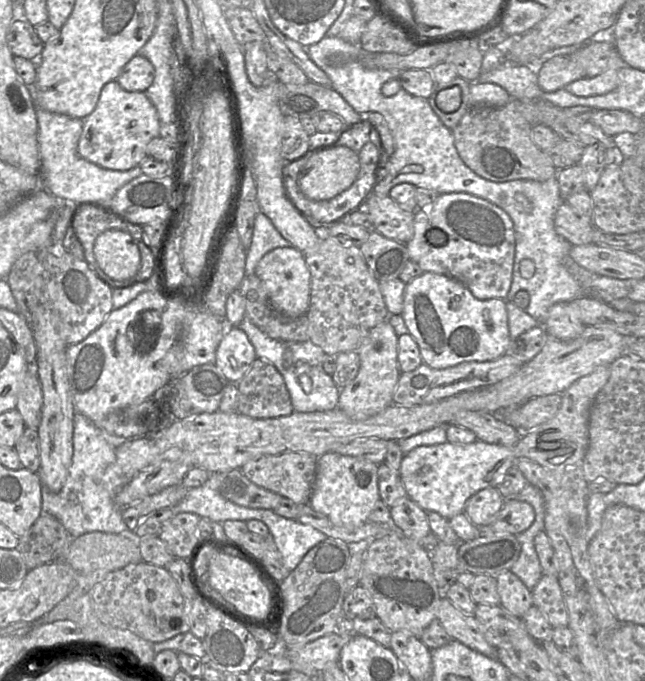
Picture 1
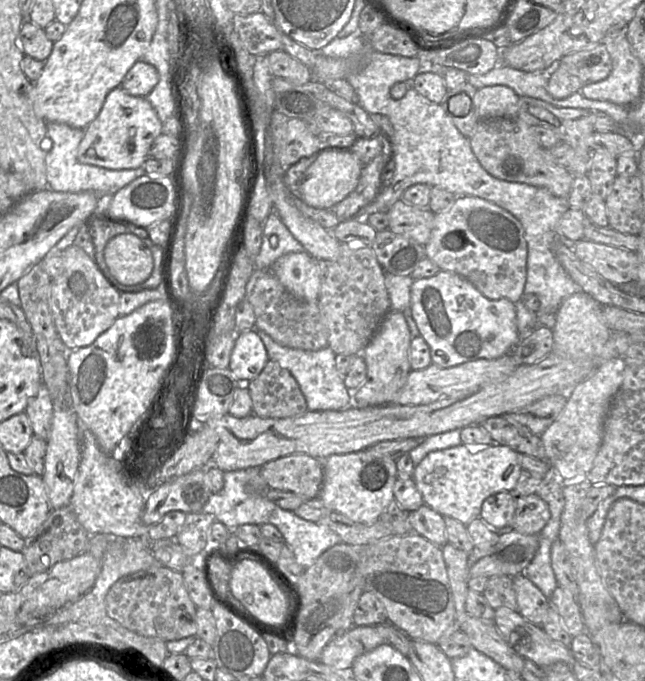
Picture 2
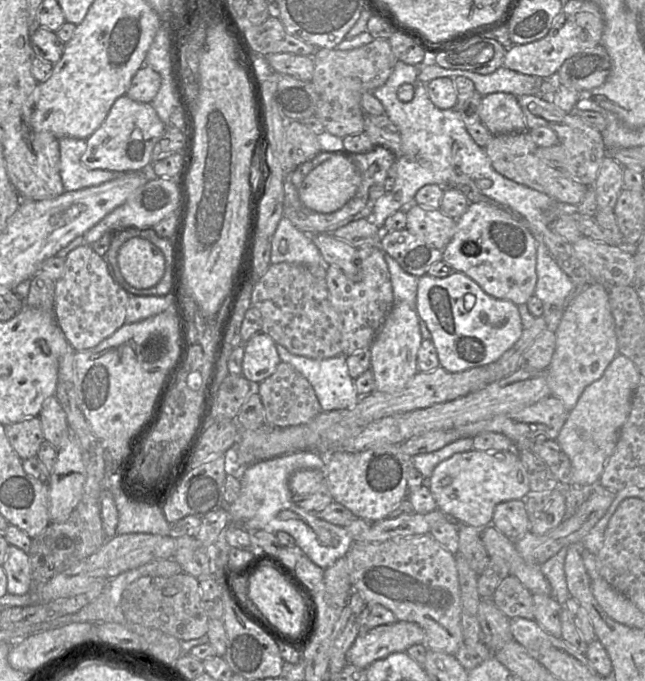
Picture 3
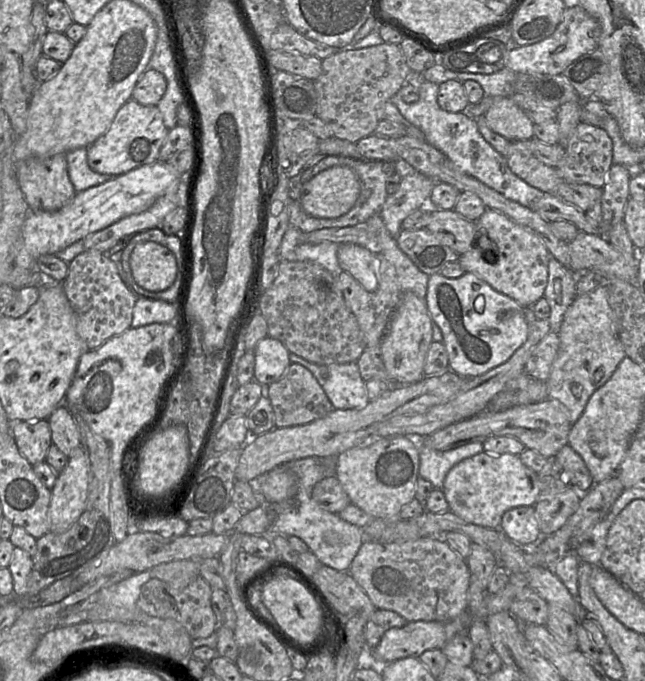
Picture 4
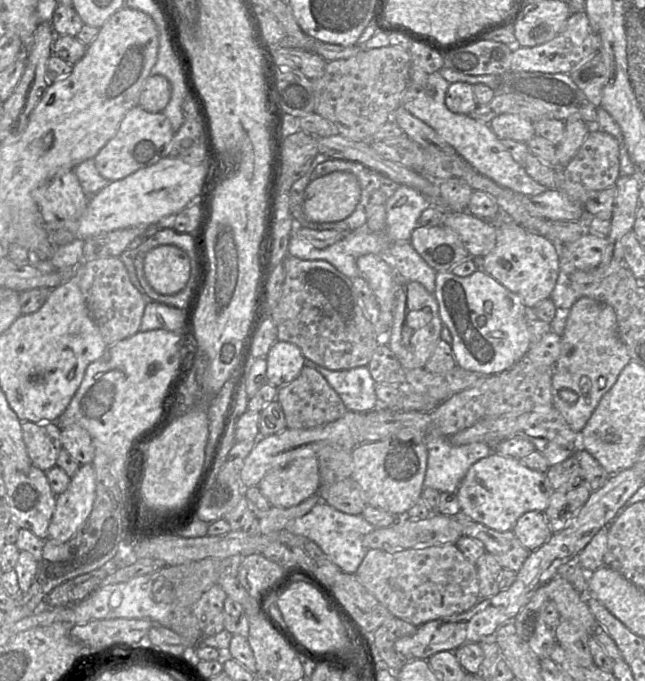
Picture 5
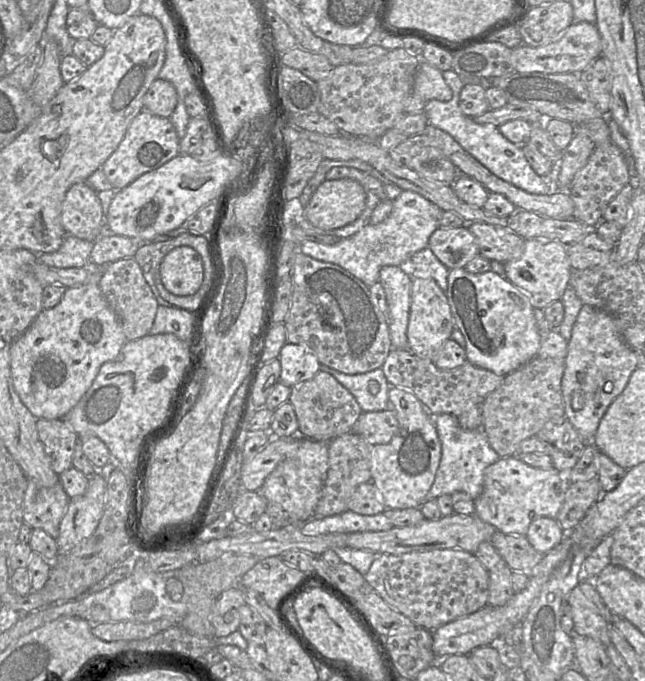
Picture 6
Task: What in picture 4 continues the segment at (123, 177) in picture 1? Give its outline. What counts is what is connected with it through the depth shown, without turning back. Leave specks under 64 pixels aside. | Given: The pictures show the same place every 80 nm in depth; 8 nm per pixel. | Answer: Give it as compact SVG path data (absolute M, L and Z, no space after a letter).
M81 147L65 154L69 177L77 192L100 185L113 178L111 175L98 173L90 167L87 149L87 147Z

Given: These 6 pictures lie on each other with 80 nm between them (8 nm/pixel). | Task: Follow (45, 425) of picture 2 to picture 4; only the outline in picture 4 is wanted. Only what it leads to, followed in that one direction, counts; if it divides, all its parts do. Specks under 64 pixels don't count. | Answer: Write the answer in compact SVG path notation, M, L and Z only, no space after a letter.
M65 404L58 406L47 419L52 444L67 456L77 448L82 448L81 436L76 422Z

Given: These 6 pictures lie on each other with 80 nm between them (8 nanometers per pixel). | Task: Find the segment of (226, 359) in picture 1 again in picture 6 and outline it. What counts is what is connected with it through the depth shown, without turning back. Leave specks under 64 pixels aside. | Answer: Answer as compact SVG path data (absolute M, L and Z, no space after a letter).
M286 343L277 359L281 364L279 383L288 387L312 379L321 367L318 358L308 348L297 344Z

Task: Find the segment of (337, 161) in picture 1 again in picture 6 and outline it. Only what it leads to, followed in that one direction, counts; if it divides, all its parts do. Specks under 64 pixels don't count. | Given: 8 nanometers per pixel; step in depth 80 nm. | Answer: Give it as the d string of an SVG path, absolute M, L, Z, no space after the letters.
M325 180L305 206L304 216L308 223L324 230L341 228L358 218L365 203L365 191L357 181Z

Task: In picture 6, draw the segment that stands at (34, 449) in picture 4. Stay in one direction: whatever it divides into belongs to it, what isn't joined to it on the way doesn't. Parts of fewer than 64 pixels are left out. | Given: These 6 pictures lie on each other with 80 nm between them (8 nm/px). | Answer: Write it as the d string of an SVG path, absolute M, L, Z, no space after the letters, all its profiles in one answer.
M37 419L38 436L59 475L72 467L78 435L61 419Z

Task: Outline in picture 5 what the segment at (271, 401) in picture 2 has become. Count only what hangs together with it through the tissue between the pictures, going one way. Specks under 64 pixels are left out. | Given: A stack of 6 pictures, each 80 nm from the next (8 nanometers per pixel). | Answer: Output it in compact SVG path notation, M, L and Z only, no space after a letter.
M305 366L291 383L278 388L276 401L281 405L288 429L311 429L334 422L348 411L337 392L316 370Z

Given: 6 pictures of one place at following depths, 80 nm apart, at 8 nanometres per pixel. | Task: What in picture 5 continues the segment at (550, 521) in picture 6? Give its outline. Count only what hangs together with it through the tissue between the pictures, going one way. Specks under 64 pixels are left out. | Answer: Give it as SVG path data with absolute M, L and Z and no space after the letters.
M537 511L524 513L517 520L512 532L530 551L541 547L553 534L543 513Z

